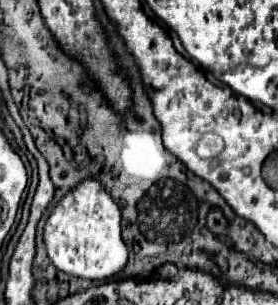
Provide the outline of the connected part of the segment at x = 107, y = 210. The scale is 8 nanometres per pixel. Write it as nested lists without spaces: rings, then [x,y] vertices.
[[[91,178],[73,188],[51,212],[45,224],[45,244],[51,262],[79,278],[107,280],[125,270],[129,250],[121,238],[121,212],[111,196]]]

